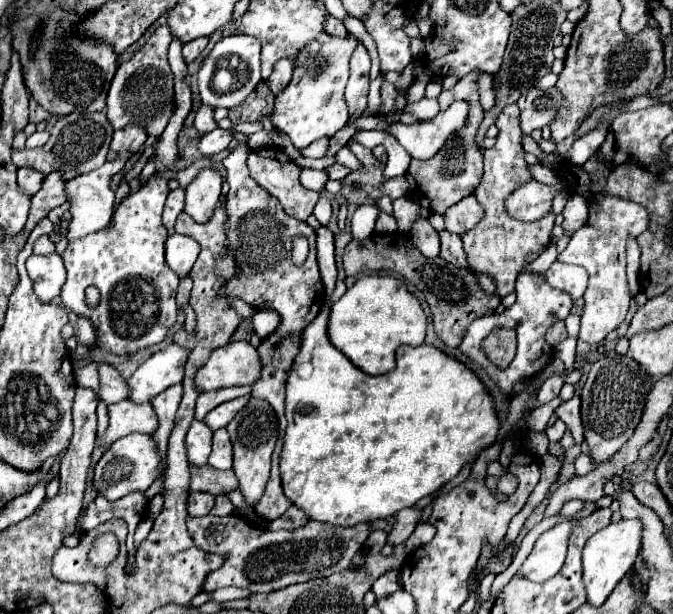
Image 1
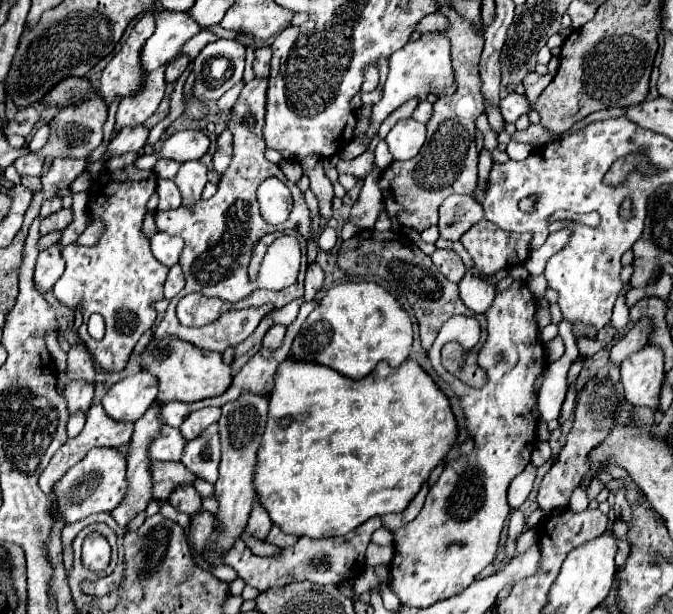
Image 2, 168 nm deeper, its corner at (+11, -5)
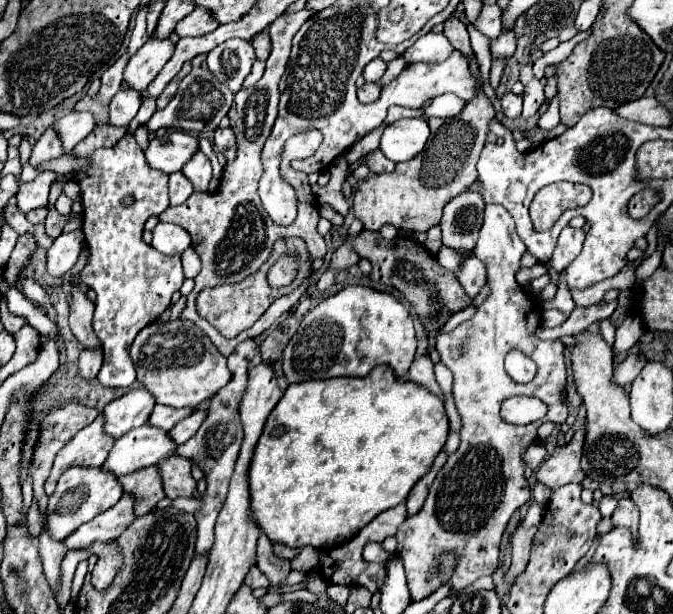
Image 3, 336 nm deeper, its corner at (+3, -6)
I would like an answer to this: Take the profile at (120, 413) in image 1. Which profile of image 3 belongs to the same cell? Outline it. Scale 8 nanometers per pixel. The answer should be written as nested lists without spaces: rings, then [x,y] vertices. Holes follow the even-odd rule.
[[[99,414],[85,430],[77,432],[77,436],[57,454],[53,470],[45,482],[45,494],[53,494],[59,476],[71,466],[99,468],[105,462],[113,444],[115,440],[103,432],[103,416]]]

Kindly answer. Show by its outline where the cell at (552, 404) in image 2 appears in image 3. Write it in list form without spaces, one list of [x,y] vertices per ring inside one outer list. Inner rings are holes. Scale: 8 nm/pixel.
[[[565,272],[559,274],[559,290],[557,290],[555,298],[553,298],[553,300],[545,300],[545,302],[543,302],[543,308],[545,308],[545,310],[557,308],[557,310],[569,314],[569,312],[575,308],[575,302],[573,302],[573,298],[571,298],[571,292],[569,292],[569,288],[567,288],[567,284],[565,284],[565,276],[563,276],[563,274],[565,274]]]

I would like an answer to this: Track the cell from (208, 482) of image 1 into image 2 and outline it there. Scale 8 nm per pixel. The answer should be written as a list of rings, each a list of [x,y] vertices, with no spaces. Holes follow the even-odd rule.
[[[153,461],[153,497],[155,499],[169,499],[175,487],[193,485],[195,475],[183,463],[163,463]]]

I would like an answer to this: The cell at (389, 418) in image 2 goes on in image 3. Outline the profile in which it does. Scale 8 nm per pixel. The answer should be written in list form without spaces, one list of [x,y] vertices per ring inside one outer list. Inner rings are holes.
[[[375,366],[363,378],[331,378],[331,380],[311,380],[311,382],[293,384],[285,390],[283,398],[277,402],[277,408],[273,408],[273,412],[269,414],[263,434],[253,450],[253,458],[251,458],[249,474],[247,474],[253,520],[267,534],[267,538],[273,544],[279,542],[289,548],[305,548],[305,546],[335,548],[335,546],[341,546],[347,540],[351,540],[353,536],[357,536],[359,530],[363,526],[367,526],[377,514],[381,514],[397,504],[403,504],[407,500],[407,494],[413,488],[413,484],[429,472],[435,456],[439,454],[439,450],[443,448],[443,444],[447,440],[447,432],[449,432],[449,420],[443,410],[443,402],[435,394],[431,394],[425,386],[419,386],[415,382],[397,382],[393,370],[387,366]]]

